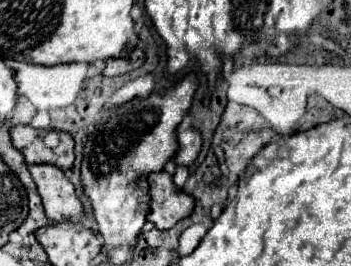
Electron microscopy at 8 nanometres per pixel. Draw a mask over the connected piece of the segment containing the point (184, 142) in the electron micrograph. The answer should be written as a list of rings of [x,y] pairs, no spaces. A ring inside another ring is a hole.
[[[185,129],[179,133],[179,151],[175,155],[177,165],[191,165],[201,151],[203,137],[199,129]]]

